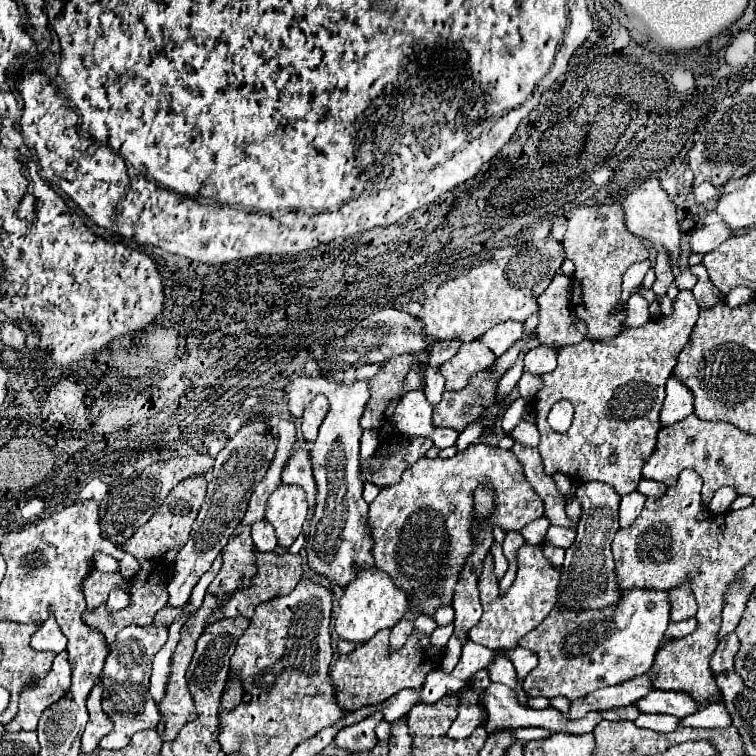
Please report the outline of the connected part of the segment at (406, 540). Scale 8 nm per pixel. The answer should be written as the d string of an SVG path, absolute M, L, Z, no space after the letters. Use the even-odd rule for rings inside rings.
M474 443L452 459L422 457L402 473L396 485L384 487L370 503L368 525L374 535L376 567L386 571L396 585L408 591L412 605L408 617L392 627L392 649L400 649L406 643L418 611L434 615L436 607L452 603L452 589L460 575L460 565L464 565L464 557L468 557L468 549L472 549L468 529L472 527L472 491L478 483L494 487L496 501L490 517L494 527L500 525L504 531L520 531L544 513L544 503L530 489L516 455L484 443ZM412 589L426 589L426 593Z

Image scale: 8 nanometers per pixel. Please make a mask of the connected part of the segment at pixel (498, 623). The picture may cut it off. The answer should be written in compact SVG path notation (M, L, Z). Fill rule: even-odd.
M524 543L516 553L516 579L512 583L512 589L504 597L498 597L498 577L494 573L494 557L488 553L482 561L482 571L478 577L478 591L480 591L480 603L482 603L482 617L478 625L474 625L468 631L468 639L484 645L488 649L512 649L518 645L520 637L524 637L528 631L538 627L546 615L552 611L552 607L558 601L560 595L560 575L562 567L554 567L542 551L542 545L528 545Z

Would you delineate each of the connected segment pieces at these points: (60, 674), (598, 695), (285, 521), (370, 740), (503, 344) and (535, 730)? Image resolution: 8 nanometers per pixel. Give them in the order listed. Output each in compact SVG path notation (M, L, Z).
M62 651L56 655L56 659L44 679L36 679L22 689L20 701L18 701L18 715L8 725L4 725L4 729L8 733L36 731L42 711L48 705L56 703L68 691L68 685L70 685L68 653Z
M648 675L634 677L632 681L626 681L624 685L614 685L608 689L598 689L596 693L588 693L588 697L582 697L580 701L572 701L568 713L564 719L580 719L590 711L608 711L616 707L626 707L636 703L640 697L648 695L652 687L648 685Z
M280 485L266 501L264 521L276 531L278 547L290 547L302 531L308 515L304 489L296 485Z
M376 712L372 717L356 723L356 725L350 725L350 727L344 727L336 737L336 745L342 747L342 749L352 749L352 751L362 751L362 749L372 749L376 745L375 727L384 721L382 713Z
M508 319L508 321L502 321L500 325L488 329L480 337L480 343L484 343L496 357L500 357L522 337L522 331L524 331L522 323L516 323L516 321Z
M528 727L528 728L518 728L516 733L512 733L514 739L518 741L532 741L545 739L551 735L551 732L548 729L541 727Z

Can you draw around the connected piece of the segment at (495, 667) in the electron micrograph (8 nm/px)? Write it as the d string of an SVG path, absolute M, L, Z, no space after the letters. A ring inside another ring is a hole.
M497 655L486 669L488 669L488 673L490 673L490 681L494 681L494 683L504 683L504 685L512 687L512 689L516 691L516 695L518 695L518 701L520 701L522 705L526 705L526 693L524 693L522 687L518 685L514 665L507 663L507 658L499 658L499 655Z

